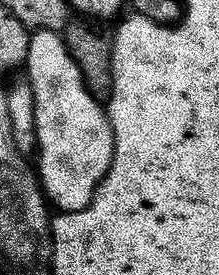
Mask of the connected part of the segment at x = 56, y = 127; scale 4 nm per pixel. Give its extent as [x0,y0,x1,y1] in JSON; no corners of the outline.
[26,28,114,212]

